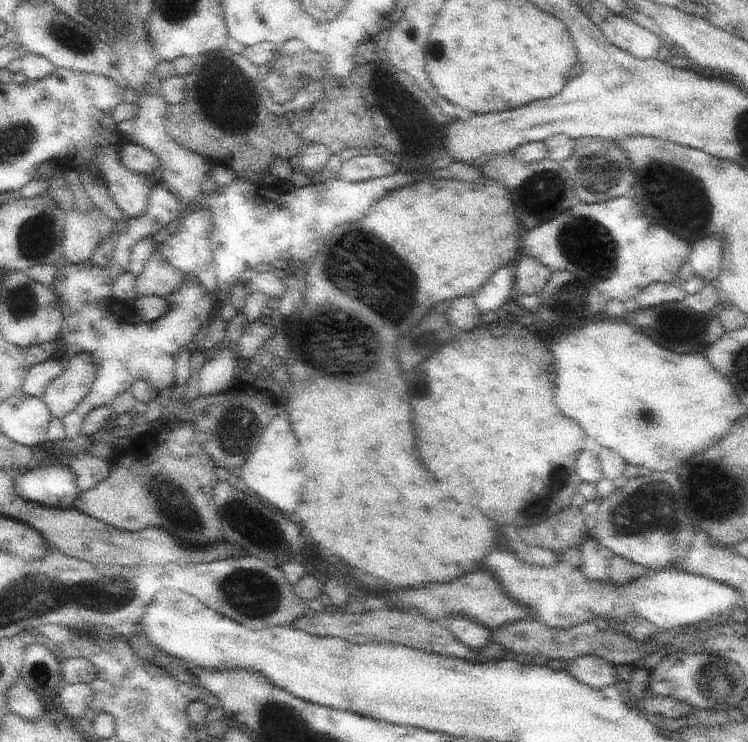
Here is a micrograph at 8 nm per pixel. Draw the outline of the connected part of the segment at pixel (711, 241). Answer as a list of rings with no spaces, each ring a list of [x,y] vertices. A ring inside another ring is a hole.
[[[702,235],[692,246],[689,264],[695,275],[700,276],[706,283],[715,283],[722,266],[724,252],[722,235]]]

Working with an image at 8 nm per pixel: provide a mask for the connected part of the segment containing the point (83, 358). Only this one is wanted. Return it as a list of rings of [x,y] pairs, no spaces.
[[[88,353],[77,354],[66,370],[55,378],[42,398],[54,417],[61,419],[86,398],[97,375],[95,360]]]

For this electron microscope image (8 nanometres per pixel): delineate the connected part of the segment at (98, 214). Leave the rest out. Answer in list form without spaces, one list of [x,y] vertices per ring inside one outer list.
[[[96,208],[85,215],[72,209],[67,212],[63,228],[63,258],[77,265],[90,261],[94,250],[110,234],[114,234],[114,221]]]

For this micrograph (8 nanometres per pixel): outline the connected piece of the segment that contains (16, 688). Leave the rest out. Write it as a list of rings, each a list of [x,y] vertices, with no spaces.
[[[22,680],[15,682],[10,690],[7,690],[7,695],[12,712],[21,717],[38,722],[49,712],[49,708],[44,706],[44,700],[30,690]]]

